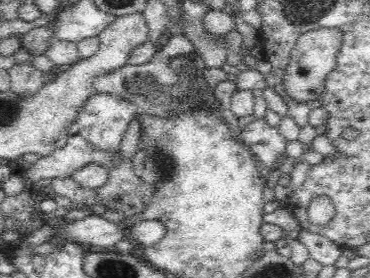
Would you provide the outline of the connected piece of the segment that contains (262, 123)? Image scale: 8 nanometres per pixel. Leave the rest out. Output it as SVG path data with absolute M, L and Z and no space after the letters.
M254 119L242 128L242 140L251 150L258 165L272 170L276 160L281 160L287 141L280 135L278 128L269 126L266 120Z

